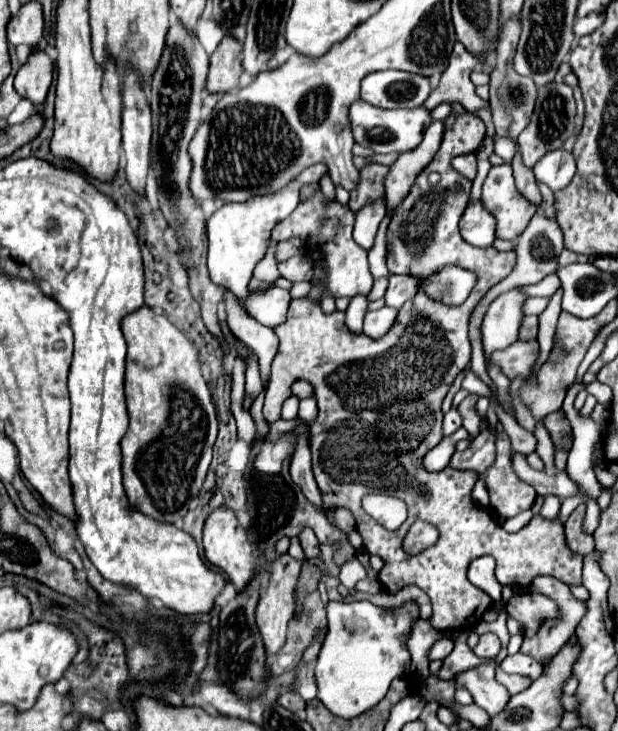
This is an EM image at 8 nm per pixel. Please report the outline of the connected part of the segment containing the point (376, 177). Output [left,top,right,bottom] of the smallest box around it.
[349,165,389,211]

